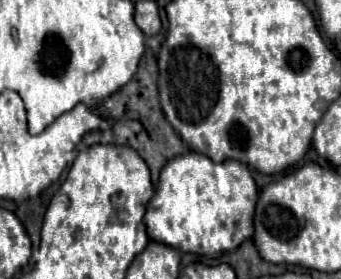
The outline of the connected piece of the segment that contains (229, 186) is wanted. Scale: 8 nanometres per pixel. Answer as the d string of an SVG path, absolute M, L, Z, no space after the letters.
M189 152L163 166L143 222L149 238L159 244L205 258L219 258L253 238L257 198L255 180L243 162L225 160L217 164L205 154Z

